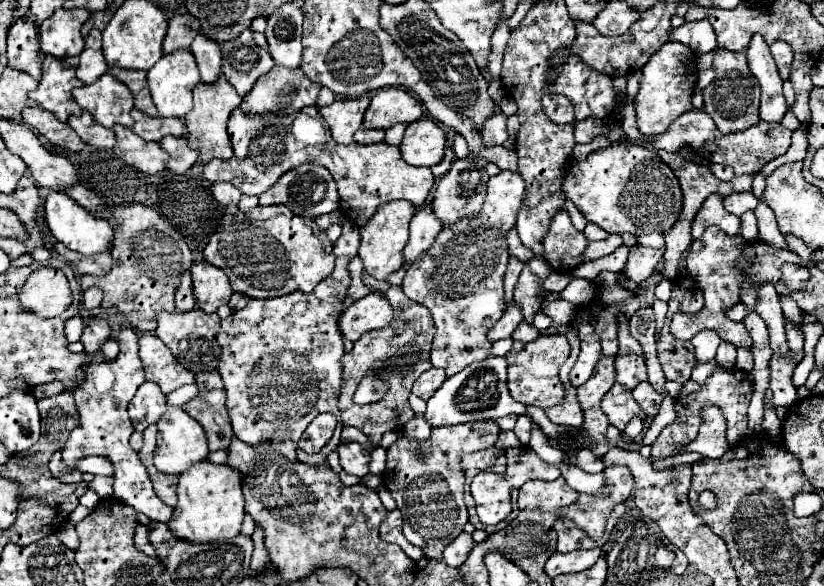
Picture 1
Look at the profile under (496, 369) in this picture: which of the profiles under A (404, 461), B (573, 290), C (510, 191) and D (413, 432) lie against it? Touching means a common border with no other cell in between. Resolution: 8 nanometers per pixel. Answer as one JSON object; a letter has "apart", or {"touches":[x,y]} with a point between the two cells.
{"A":{"touches":[463,423]},"B":"apart","C":{"touches":[467,365]},"D":{"touches":[427,421]}}

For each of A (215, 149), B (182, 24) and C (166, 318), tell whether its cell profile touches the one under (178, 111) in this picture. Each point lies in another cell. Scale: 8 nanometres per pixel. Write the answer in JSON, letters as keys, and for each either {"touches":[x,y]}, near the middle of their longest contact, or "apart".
{"A":{"touches":[192,100]},"B":{"touches":[177,50]},"C":"apart"}

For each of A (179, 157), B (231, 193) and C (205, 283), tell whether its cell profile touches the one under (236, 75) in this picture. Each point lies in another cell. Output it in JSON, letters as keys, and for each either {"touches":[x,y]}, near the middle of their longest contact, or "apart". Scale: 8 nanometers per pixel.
{"A":"apart","B":"apart","C":"apart"}

